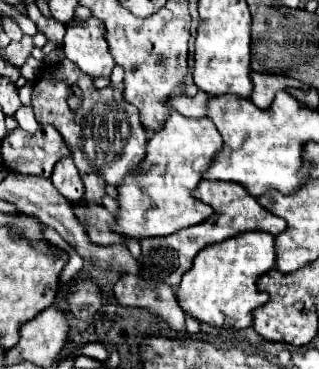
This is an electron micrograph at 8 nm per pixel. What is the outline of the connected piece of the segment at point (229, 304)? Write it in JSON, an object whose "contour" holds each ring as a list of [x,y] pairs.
{"contour":[[[241,233],[225,241],[207,245],[193,259],[191,269],[181,279],[177,299],[183,311],[215,327],[245,329],[253,325],[253,311],[269,301],[269,293],[259,293],[257,279],[275,267],[277,249],[271,233]]]}

